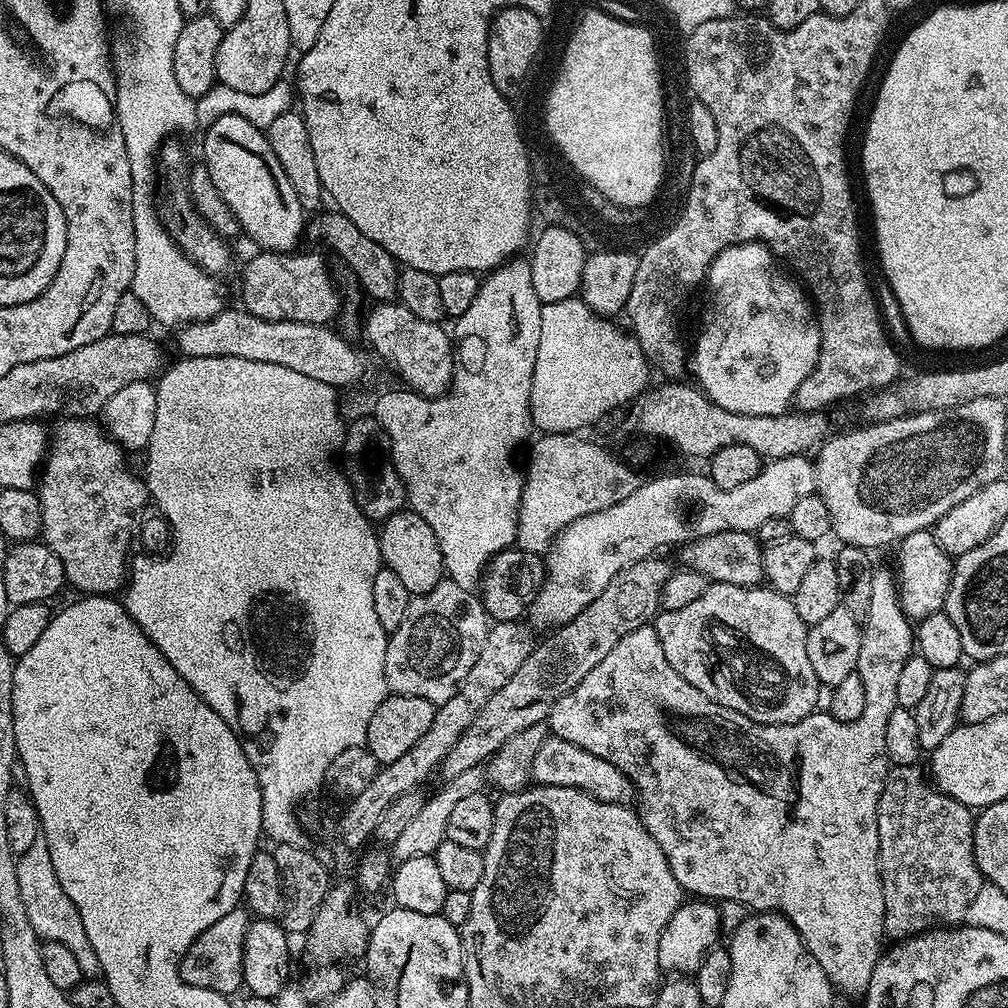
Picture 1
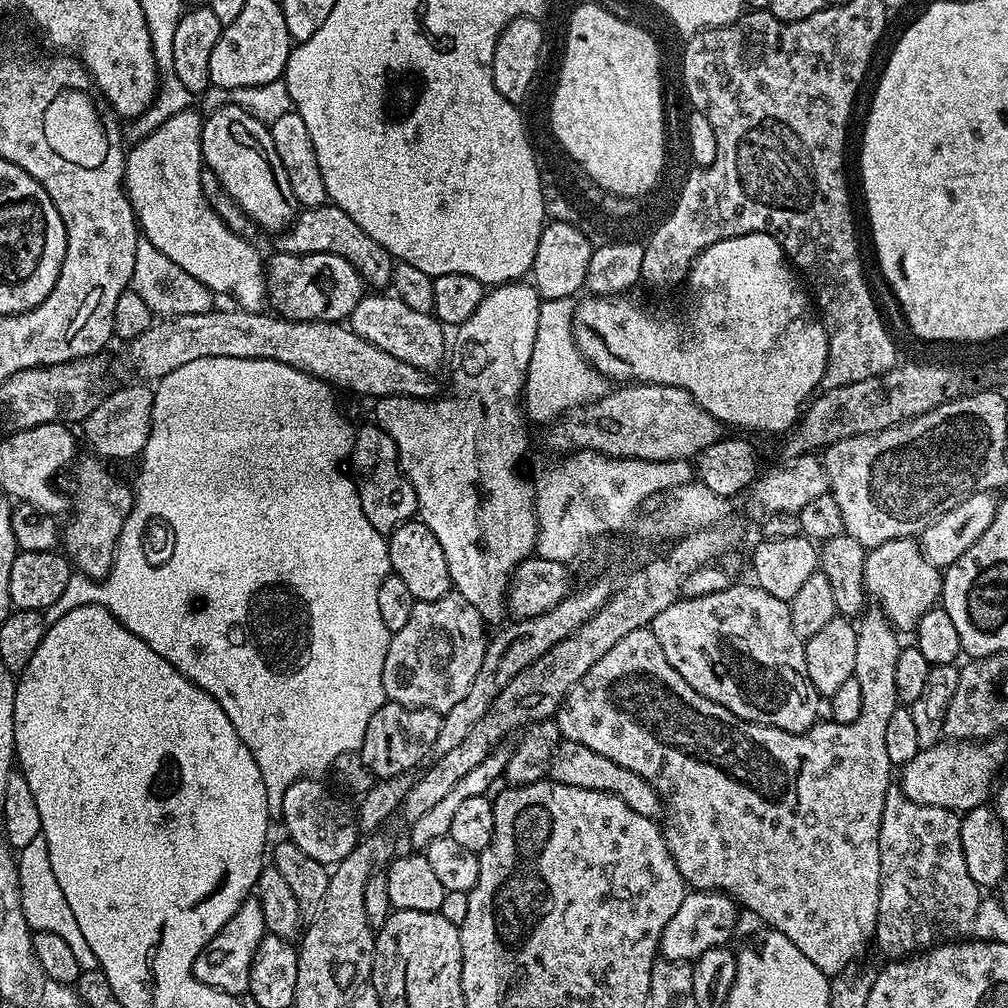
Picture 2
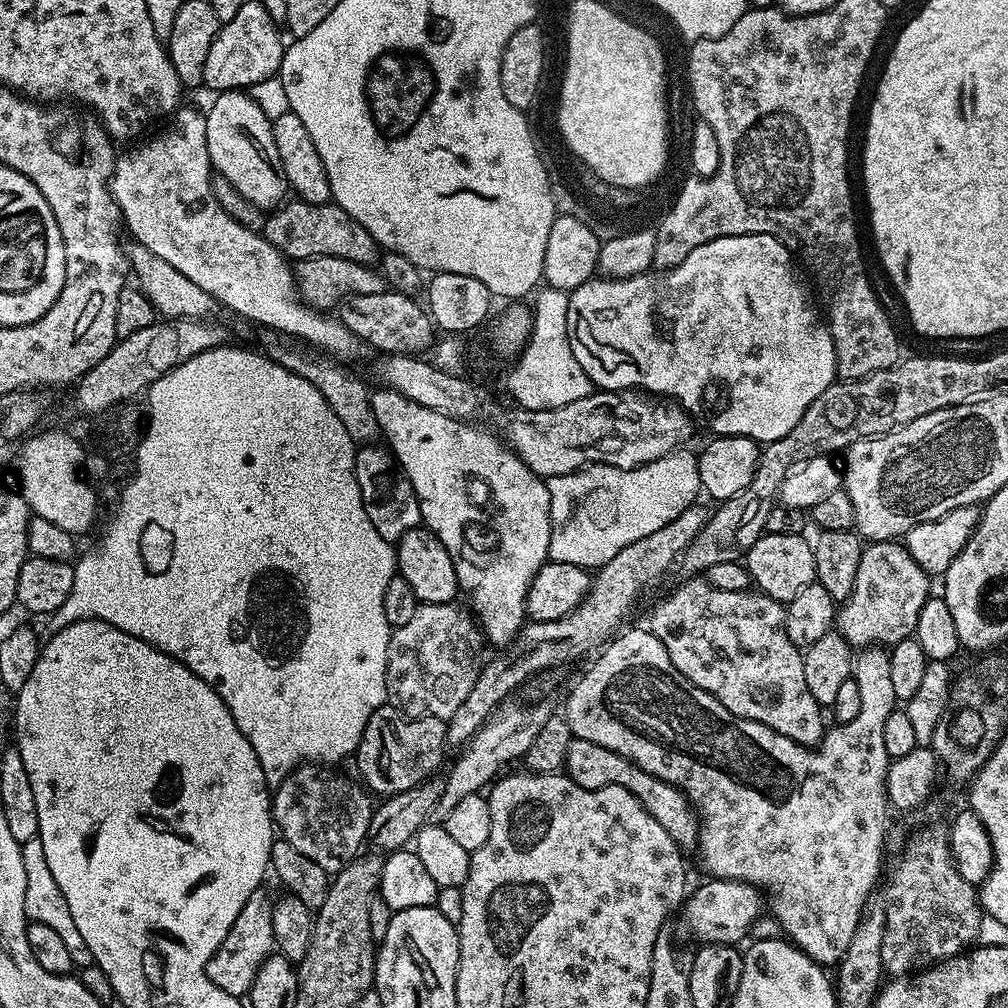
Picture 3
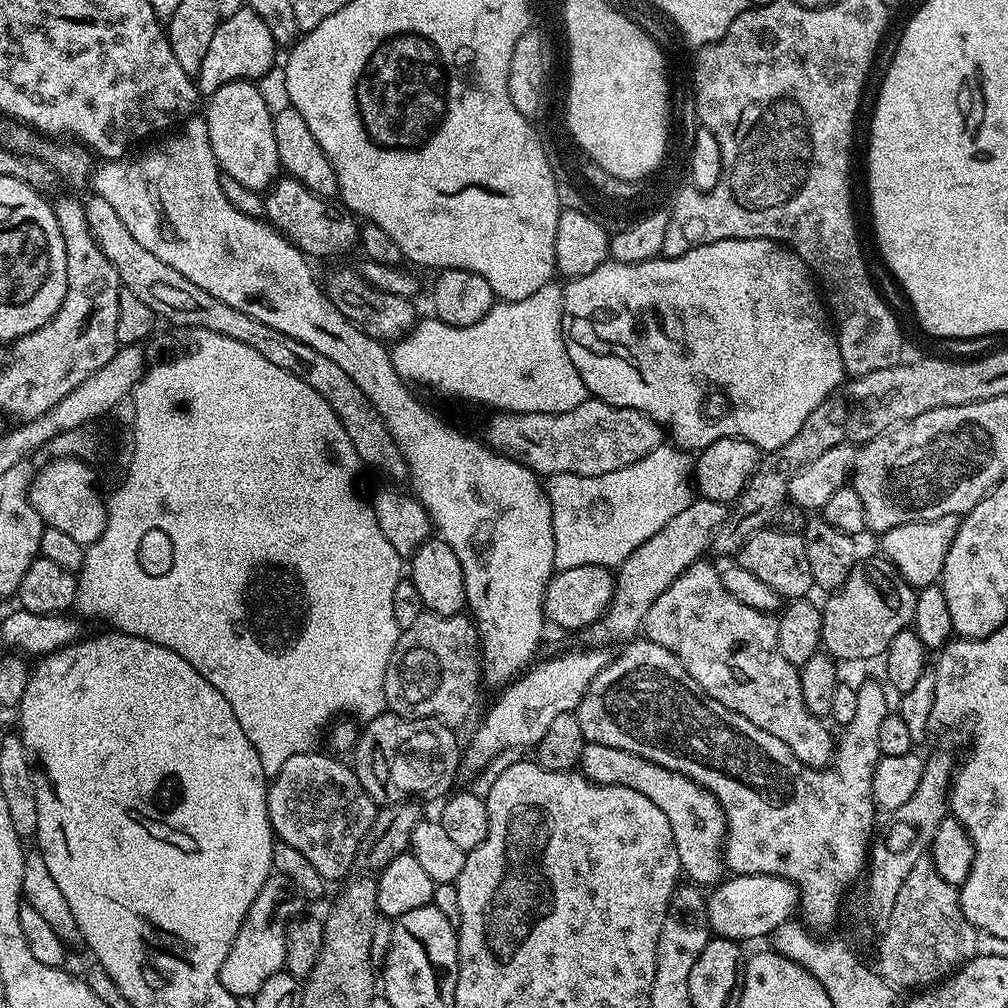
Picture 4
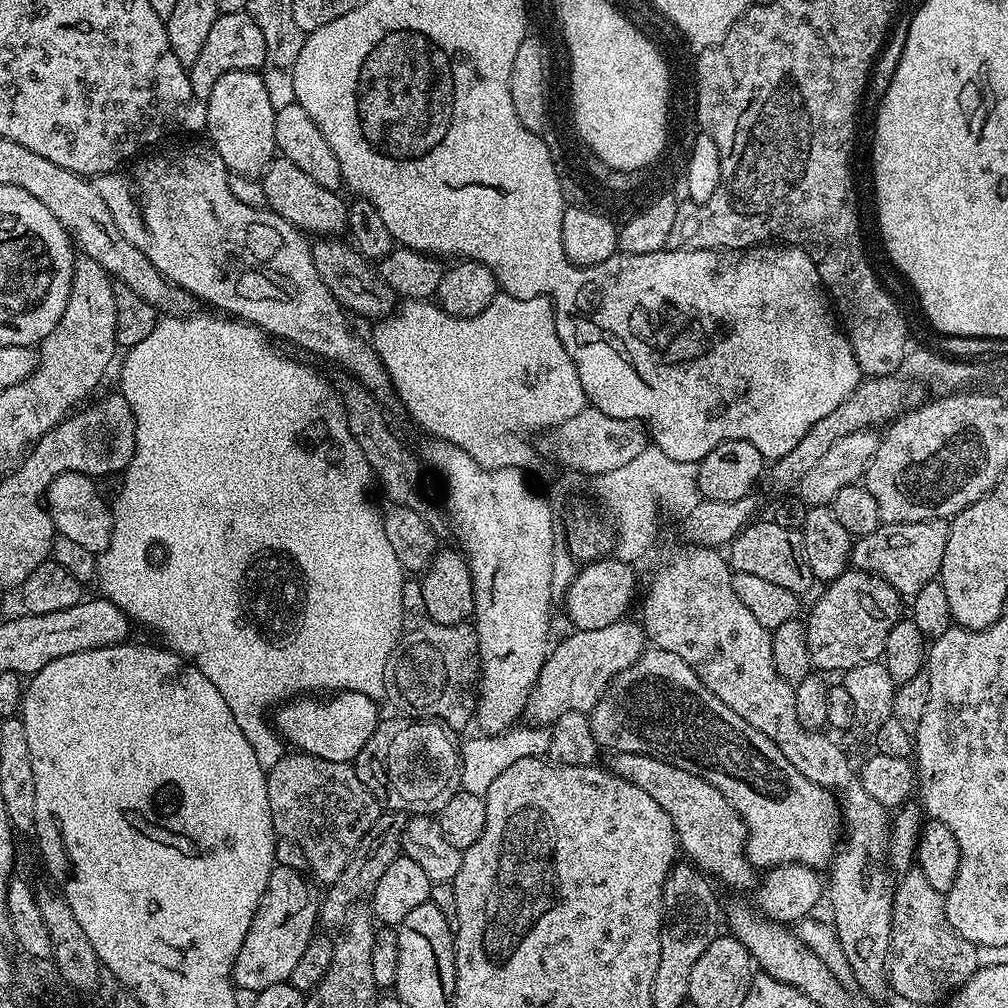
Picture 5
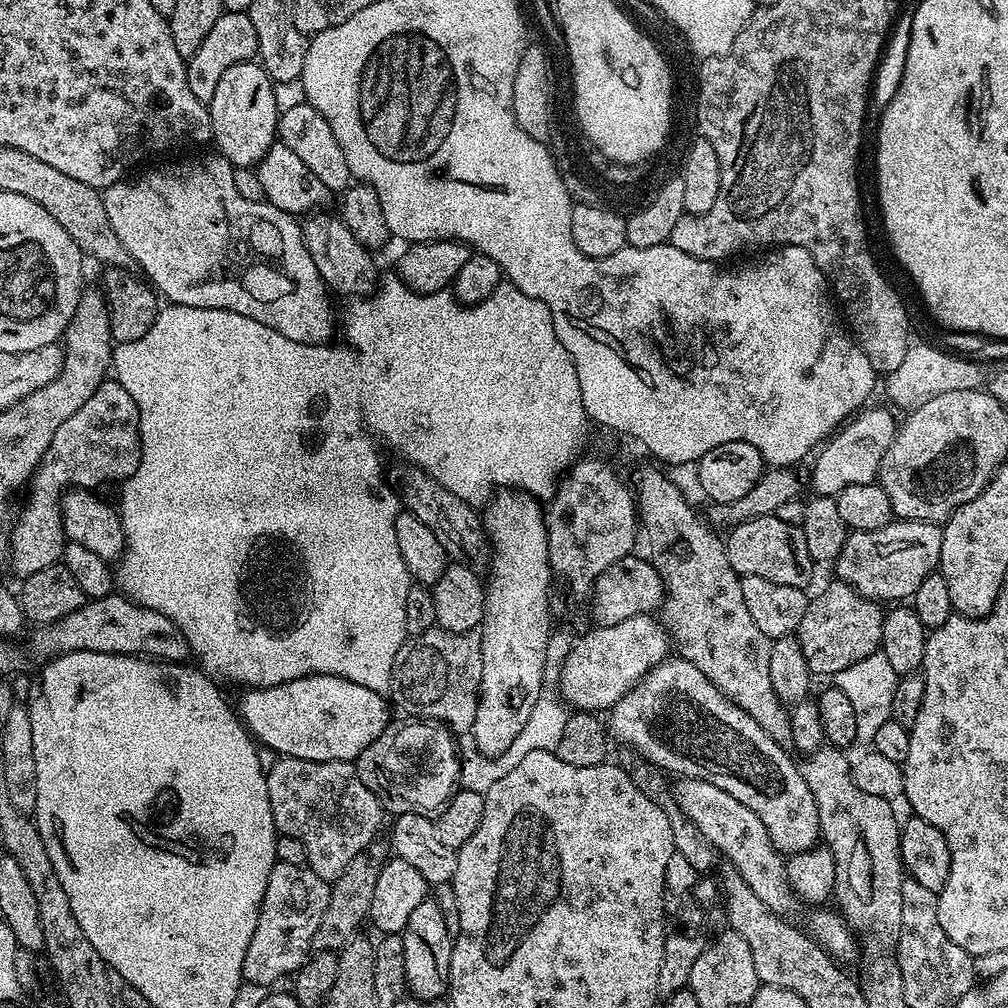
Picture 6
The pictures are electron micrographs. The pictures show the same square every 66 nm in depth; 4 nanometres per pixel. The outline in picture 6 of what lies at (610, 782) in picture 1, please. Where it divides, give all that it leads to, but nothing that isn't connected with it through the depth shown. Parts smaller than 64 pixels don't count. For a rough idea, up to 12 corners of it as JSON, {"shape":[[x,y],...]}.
{"shape":[[680,778],[676,805],[770,910],[798,901],[766,826],[714,782]]}

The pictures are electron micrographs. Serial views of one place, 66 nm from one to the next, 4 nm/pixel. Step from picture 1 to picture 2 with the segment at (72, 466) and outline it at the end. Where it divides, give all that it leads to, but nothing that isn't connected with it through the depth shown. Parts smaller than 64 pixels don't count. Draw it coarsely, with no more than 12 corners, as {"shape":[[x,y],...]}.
{"shape":[[88,454],[62,548],[103,580],[134,492]]}

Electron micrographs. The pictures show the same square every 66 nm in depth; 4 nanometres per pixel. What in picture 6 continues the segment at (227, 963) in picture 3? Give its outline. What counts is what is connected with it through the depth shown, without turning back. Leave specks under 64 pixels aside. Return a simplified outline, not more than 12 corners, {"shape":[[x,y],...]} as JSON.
{"shape":[[277,862],[246,946],[244,980],[276,986],[308,961],[332,893]]}

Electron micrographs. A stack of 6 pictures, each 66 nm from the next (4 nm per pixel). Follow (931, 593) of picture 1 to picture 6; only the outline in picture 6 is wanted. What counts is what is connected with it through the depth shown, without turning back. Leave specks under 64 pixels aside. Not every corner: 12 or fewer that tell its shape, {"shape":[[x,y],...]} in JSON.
{"shape":[[838,579],[794,633],[813,677],[832,678],[882,638],[885,609]]}

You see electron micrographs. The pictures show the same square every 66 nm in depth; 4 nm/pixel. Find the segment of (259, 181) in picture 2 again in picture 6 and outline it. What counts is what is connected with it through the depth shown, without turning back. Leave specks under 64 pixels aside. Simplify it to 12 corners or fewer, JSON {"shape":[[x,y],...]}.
{"shape":[[259,62],[230,66],[207,106],[233,168],[277,143],[273,83]]}

